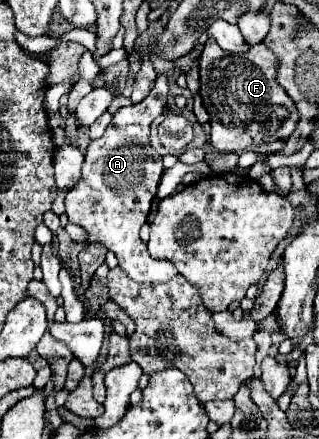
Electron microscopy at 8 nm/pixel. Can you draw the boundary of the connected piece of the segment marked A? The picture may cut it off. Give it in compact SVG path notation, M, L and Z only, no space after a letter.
M157 77L151 93L137 105L121 107L103 137L93 139L85 149L85 161L81 167L81 179L67 191L65 207L69 223L75 223L87 231L89 243L103 243L119 259L119 267L141 283L161 283L177 277L177 267L167 259L153 259L147 243L141 241L139 229L147 221L157 185L163 173L161 155L149 145L149 125L159 117L167 105L167 77Z

